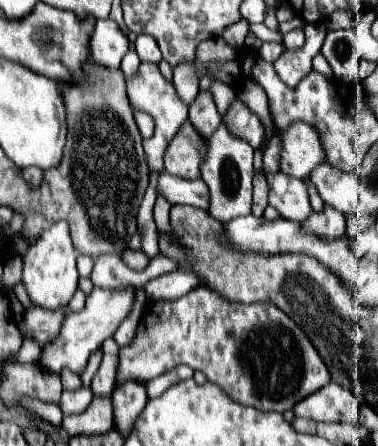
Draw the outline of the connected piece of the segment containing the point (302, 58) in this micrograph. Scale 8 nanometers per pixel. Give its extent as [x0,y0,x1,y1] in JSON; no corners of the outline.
[273,25,327,87]

